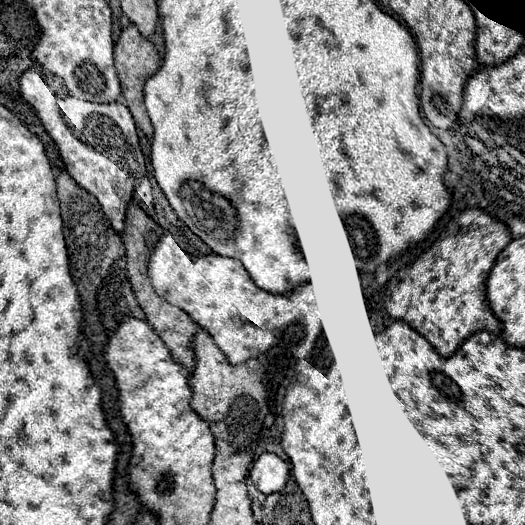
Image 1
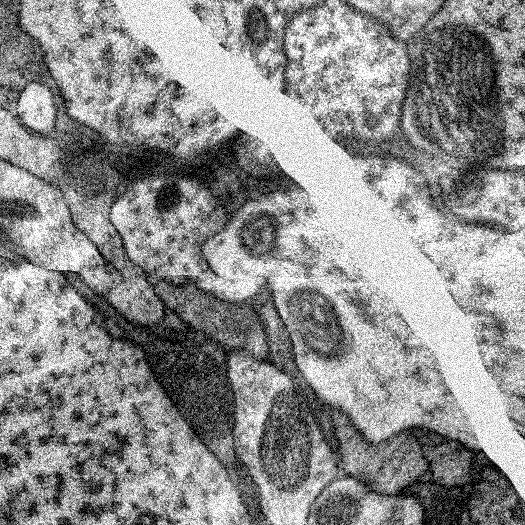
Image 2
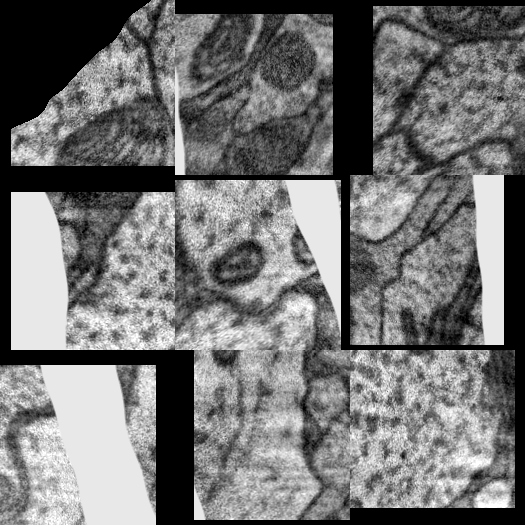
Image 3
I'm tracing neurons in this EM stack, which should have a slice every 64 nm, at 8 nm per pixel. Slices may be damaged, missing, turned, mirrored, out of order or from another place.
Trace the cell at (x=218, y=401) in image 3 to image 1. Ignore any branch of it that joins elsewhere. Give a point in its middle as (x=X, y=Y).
(x=312, y=89)

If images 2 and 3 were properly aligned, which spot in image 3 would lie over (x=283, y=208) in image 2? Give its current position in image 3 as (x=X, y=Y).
(x=198, y=257)

